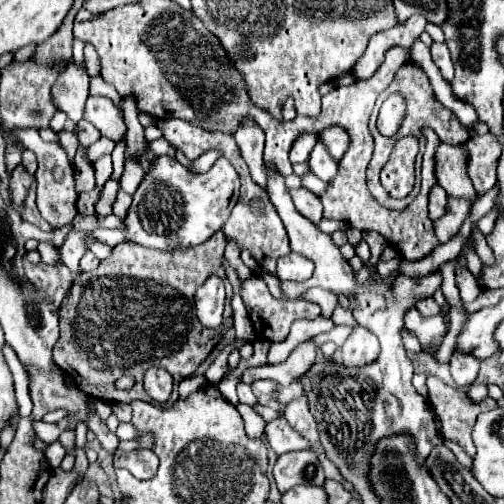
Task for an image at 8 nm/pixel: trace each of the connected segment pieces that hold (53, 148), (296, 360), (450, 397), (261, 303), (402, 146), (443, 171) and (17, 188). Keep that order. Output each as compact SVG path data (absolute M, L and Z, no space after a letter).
M24 129L24 131L16 131L16 137L24 143L26 149L34 151L38 157L38 171L36 171L36 205L40 215L54 227L64 227L66 223L70 223L76 217L76 189L74 189L74 173L72 167L68 163L66 151L62 151L62 147L58 143L46 143L42 141L42 137L38 135L36 129Z
M306 339L298 343L298 347L294 347L294 351L284 363L247 368L240 382L251 385L257 380L270 378L276 379L282 385L288 385L290 381L294 381L298 375L306 373L312 367L316 355L318 355L318 345L312 339Z
M428 377L428 395L432 411L440 423L442 437L458 443L470 457L476 455L476 447L472 441L472 429L478 413L496 409L496 401L486 397L480 403L472 403L464 391L448 387L438 377Z
M252 275L252 277L240 281L240 297L246 305L246 311L250 315L250 321L254 325L256 335L264 341L270 341L270 343L284 341L290 333L290 325L296 319L316 319L320 315L320 307L316 303L306 301L306 299L296 299L296 303L290 303L290 301L284 301L284 299L274 299L268 291L268 285L258 275Z
M416 137L396 141L388 163L382 167L382 187L394 197L406 197L414 187L414 159L418 153Z
M440 143L436 149L436 179L442 189L452 197L476 197L468 176L468 156L464 145L450 146Z
M12 171L10 187L14 189L14 207L18 211L22 211L22 203L26 199L26 191L28 191L32 181L34 181L34 177L28 171Z

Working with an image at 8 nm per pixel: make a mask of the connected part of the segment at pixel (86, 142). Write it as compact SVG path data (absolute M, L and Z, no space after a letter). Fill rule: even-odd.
M88 121L76 123L76 129L78 129L78 141L82 147L90 147L94 141L100 139L98 129L94 129L94 125L90 125Z

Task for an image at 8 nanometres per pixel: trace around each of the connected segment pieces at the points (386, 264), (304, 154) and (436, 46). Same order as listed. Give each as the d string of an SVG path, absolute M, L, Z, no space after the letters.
M394 258L391 261L380 261L378 262L378 273L382 278L387 278L390 276L394 276L399 269L401 263L400 258Z
M304 133L302 137L298 137L294 141L294 145L292 145L292 151L290 151L292 165L294 163L306 163L308 157L310 157L310 153L312 153L312 149L314 149L314 145L316 145L316 135Z
M432 43L432 59L434 63L440 67L442 75L448 77L448 81L452 81L454 77L454 63L452 63L452 57L450 57L450 51L444 43Z

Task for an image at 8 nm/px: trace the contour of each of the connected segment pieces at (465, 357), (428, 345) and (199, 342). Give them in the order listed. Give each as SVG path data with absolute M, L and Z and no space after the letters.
M456 351L450 359L450 371L456 385L472 385L478 375L478 369L480 369L480 359L470 353Z
M414 307L406 313L404 317L406 329L418 339L422 341L422 351L428 351L430 355L436 353L438 345L442 343L444 335L446 335L446 323L444 323L444 315L438 313L434 317L422 317Z
M222 231L214 233L208 241L196 247L188 249L176 249L176 251L158 251L140 247L134 243L120 243L112 249L110 257L102 259L100 265L94 271L80 273L70 289L66 291L66 297L58 309L60 317L60 339L54 347L54 363L70 375L70 379L76 381L78 389L84 385L88 389L80 389L90 397L96 399L116 399L122 401L120 391L114 389L114 381L122 375L132 375L136 379L142 379L146 367L162 367L174 377L174 385L184 377L190 377L196 373L200 363L206 361L206 357L212 353L212 349L222 339L222 329L208 329L204 327L194 311L194 293L210 275L218 275L224 279L227 302L225 303L222 326L224 331L233 325L233 311L231 298L233 287L226 279L226 271L222 265L226 247L226 237Z

